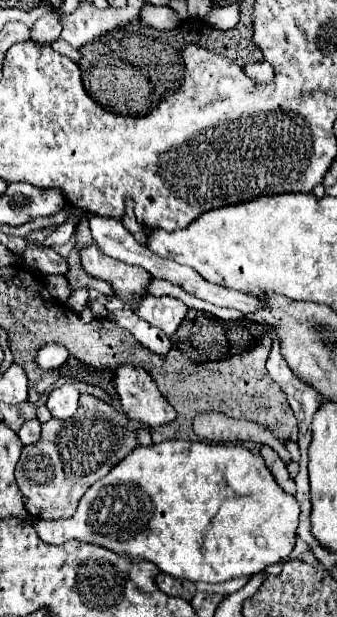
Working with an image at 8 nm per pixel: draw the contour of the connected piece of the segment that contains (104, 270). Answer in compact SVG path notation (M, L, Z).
M95 243L83 247L79 251L79 259L91 277L111 283L115 293L123 301L129 301L131 307L137 307L137 303L145 297L143 291L151 283L151 275L145 269L105 255Z

